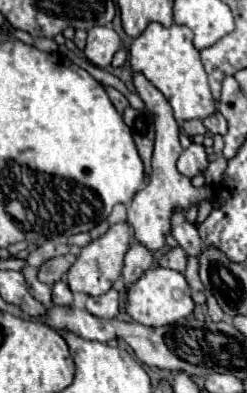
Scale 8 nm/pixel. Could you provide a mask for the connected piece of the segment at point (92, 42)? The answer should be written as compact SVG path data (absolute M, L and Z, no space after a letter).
M96 26L88 32L88 42L86 42L84 54L92 64L96 64L100 68L108 68L112 62L112 56L120 48L122 48L122 42L114 28Z

